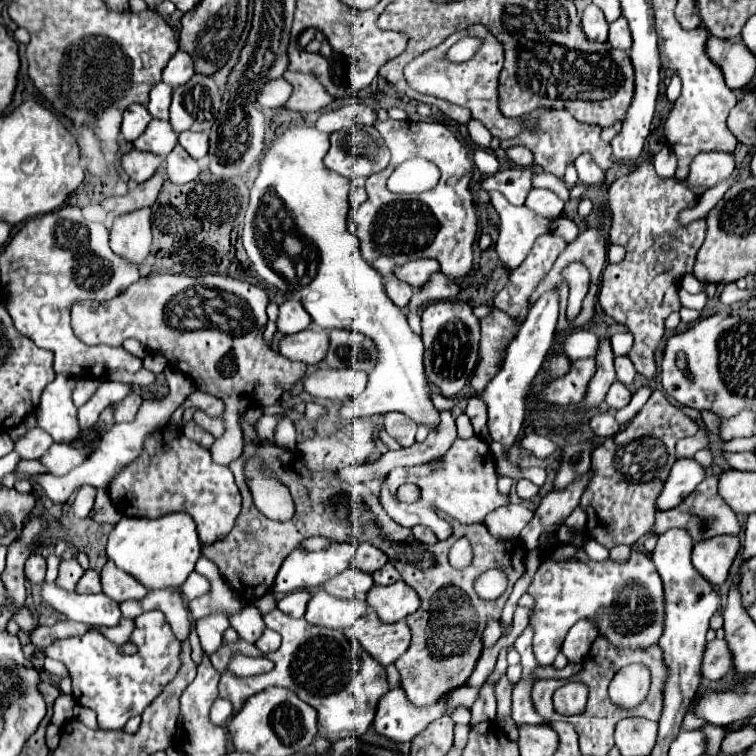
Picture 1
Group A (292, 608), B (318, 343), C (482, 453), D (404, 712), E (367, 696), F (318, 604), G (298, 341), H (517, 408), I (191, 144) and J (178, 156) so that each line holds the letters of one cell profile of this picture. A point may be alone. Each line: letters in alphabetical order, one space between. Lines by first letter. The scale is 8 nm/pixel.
A
B G
C
D
E
F
H
I
J

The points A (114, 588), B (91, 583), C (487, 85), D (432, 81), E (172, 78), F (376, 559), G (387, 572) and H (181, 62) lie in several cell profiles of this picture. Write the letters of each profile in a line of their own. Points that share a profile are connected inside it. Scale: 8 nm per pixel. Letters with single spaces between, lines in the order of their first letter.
A
B
C D
E H
F
G

